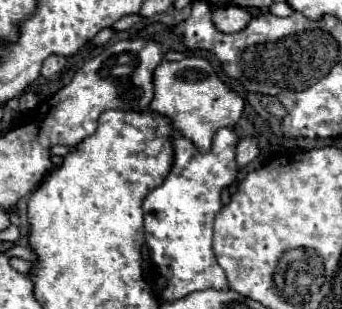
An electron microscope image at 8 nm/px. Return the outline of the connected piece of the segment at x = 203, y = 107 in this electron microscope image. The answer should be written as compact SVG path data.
M200 56L182 58L178 62L162 60L154 70L154 98L150 110L172 120L172 128L188 136L200 152L208 152L218 128L232 128L240 120L244 100L232 92L214 72L212 64Z

